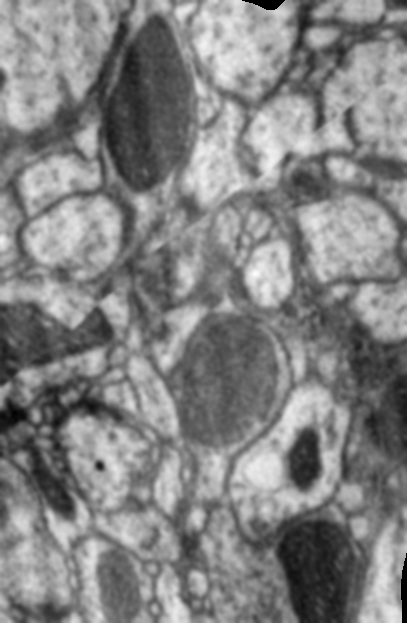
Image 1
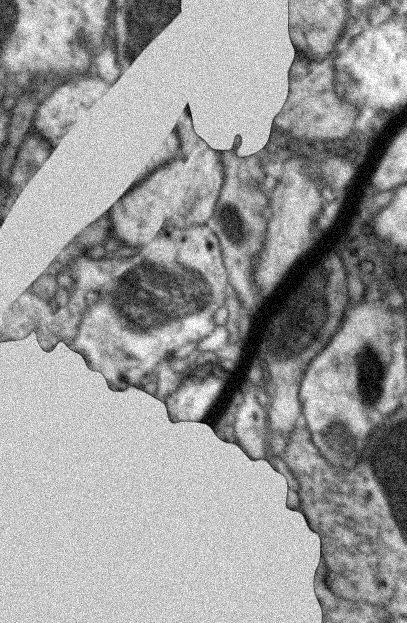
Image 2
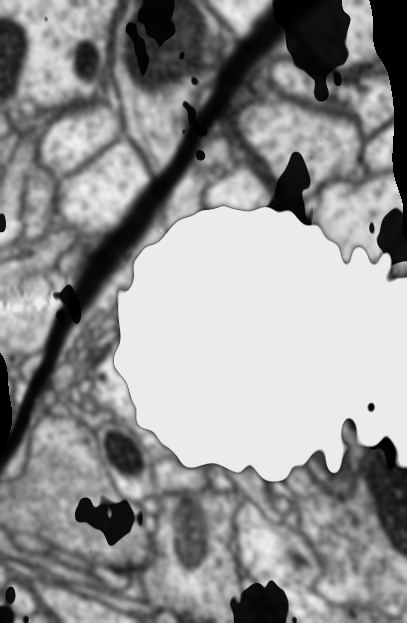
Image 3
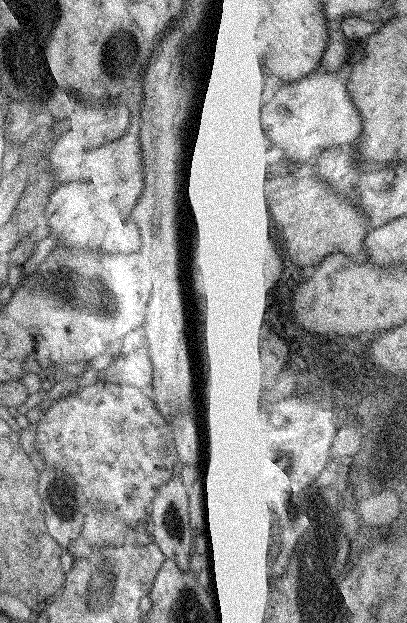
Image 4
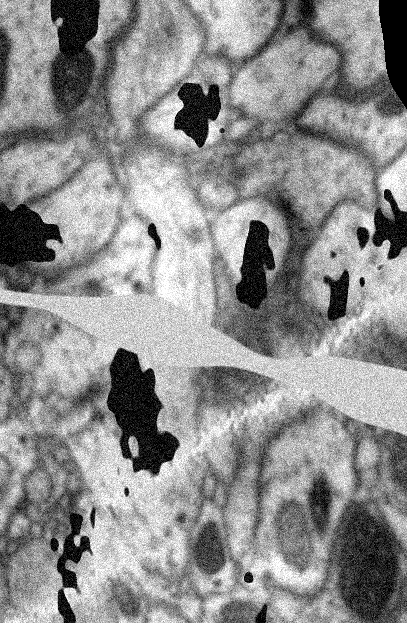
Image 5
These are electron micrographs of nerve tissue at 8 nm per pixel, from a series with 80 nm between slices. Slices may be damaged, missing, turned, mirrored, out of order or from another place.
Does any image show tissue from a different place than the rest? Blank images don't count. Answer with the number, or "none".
none

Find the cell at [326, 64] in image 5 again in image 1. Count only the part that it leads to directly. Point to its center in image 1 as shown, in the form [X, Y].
[282, 141]

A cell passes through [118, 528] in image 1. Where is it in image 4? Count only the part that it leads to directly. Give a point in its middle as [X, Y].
[103, 530]

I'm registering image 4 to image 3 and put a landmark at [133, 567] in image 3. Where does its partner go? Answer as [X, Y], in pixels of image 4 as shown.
[38, 595]

